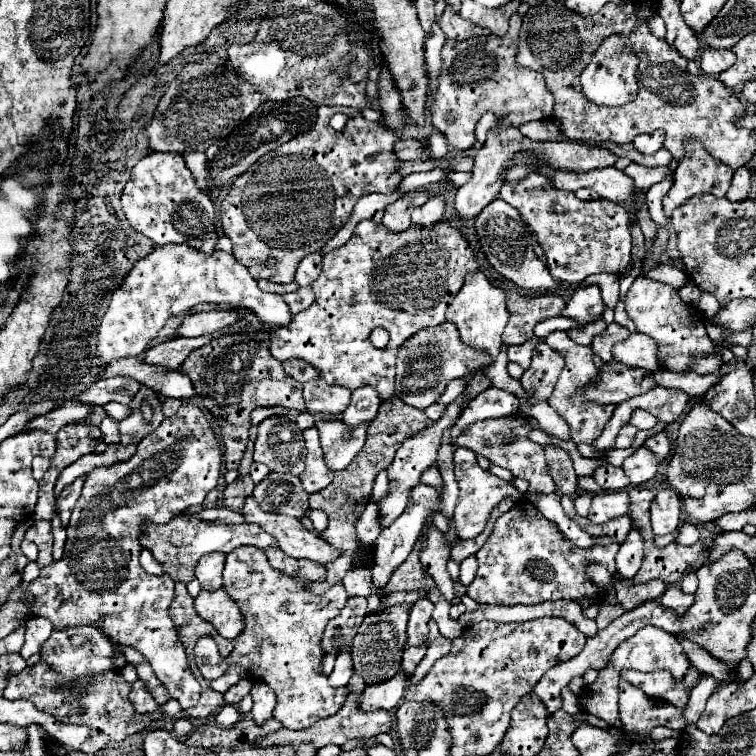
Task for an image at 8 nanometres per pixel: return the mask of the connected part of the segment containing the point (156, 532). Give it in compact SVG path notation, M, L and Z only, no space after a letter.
M178 515L172 521L164 525L144 525L142 535L140 535L142 547L146 547L154 559L164 567L164 573L170 575L174 581L190 583L194 579L194 567L202 555L214 553L214 551L224 551L230 553L240 545L252 545L252 547L276 547L274 537L258 529L258 525L222 525L222 523L206 523L198 521L196 515Z

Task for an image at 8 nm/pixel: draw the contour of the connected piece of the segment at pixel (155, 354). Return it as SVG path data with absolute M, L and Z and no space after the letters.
M216 333L216 335L204 335L198 339L190 339L190 337L174 337L168 339L160 345L154 345L146 351L144 361L152 363L152 365L160 365L160 367L170 367L176 369L178 365L182 365L182 361L188 357L188 353L196 347L206 345L208 341L212 341L214 337L220 337L224 333Z

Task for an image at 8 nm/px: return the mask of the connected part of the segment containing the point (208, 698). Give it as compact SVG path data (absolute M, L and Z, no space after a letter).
M204 685L204 697L199 699L195 707L189 708L186 711L184 710L184 715L188 718L200 718L204 719L208 715L212 715L218 707L224 705L224 695L222 693L216 693L212 691L208 685Z

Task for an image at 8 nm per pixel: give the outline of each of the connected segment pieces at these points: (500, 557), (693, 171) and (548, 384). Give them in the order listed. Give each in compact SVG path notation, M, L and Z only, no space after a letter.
M514 505L508 513L496 519L496 525L476 553L478 573L474 581L468 585L466 595L476 603L492 603L492 605L534 605L542 601L556 599L572 599L582 601L594 597L602 599L604 591L594 587L584 577L584 565L588 561L596 561L608 567L610 573L616 571L614 555L618 553L618 543L610 537L594 539L594 547L584 551L576 547L570 539L562 537L560 531L532 505L532 511L522 505Z
M690 141L686 143L686 157L680 161L676 173L674 173L674 185L668 191L668 195L662 199L662 207L664 207L664 215L670 219L672 211L676 207L680 207L682 203L686 203L690 197L694 195L702 195L702 193L712 193L716 197L724 197L730 189L730 181L732 181L734 169L714 161L714 157L710 157L710 153L706 153L706 149L702 149L700 141Z
M540 341L540 345L536 345L532 363L530 367L524 371L522 375L522 385L526 387L526 391L530 391L536 397L548 399L560 373L564 367L564 355L556 353L549 345Z

